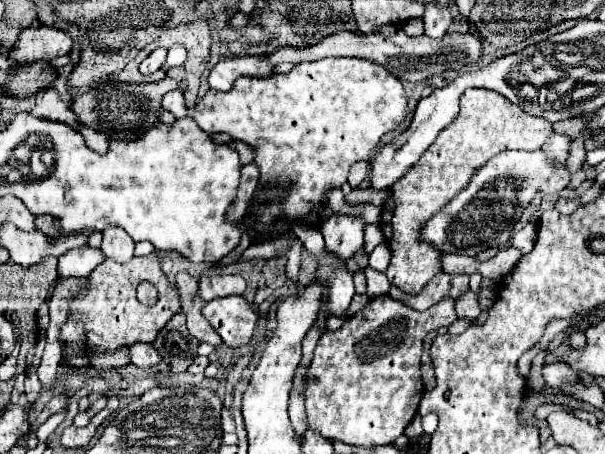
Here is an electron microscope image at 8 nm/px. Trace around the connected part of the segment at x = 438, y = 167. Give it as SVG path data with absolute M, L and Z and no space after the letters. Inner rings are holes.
M467 90L461 100L459 116L435 138L421 160L391 186L389 200L383 206L381 230L391 248L391 264L387 278L391 286L405 290L405 294L419 294L425 284L441 272L441 256L433 244L423 242L421 230L441 206L449 204L473 178L489 158L503 150L537 150L543 146L553 128L547 120L529 116L519 106L493 90Z

